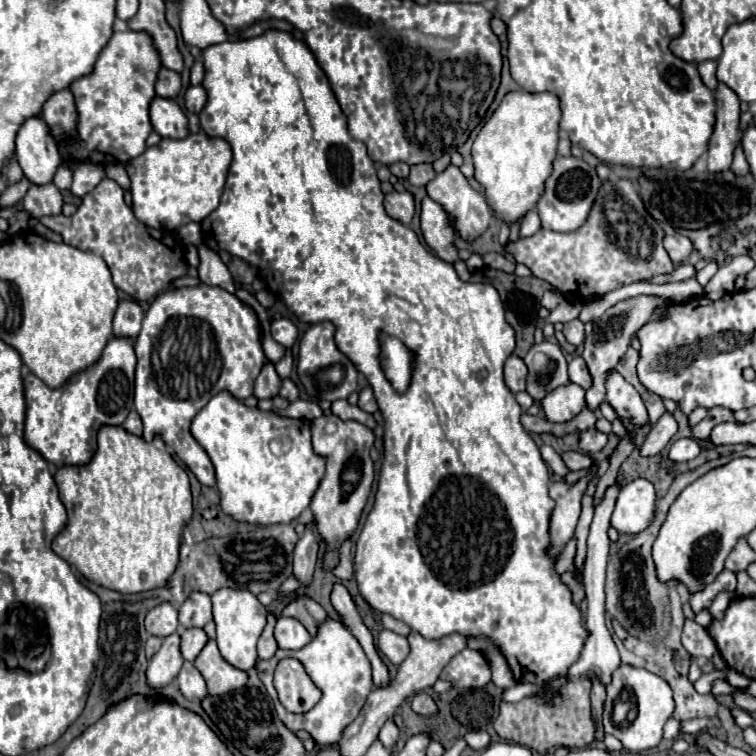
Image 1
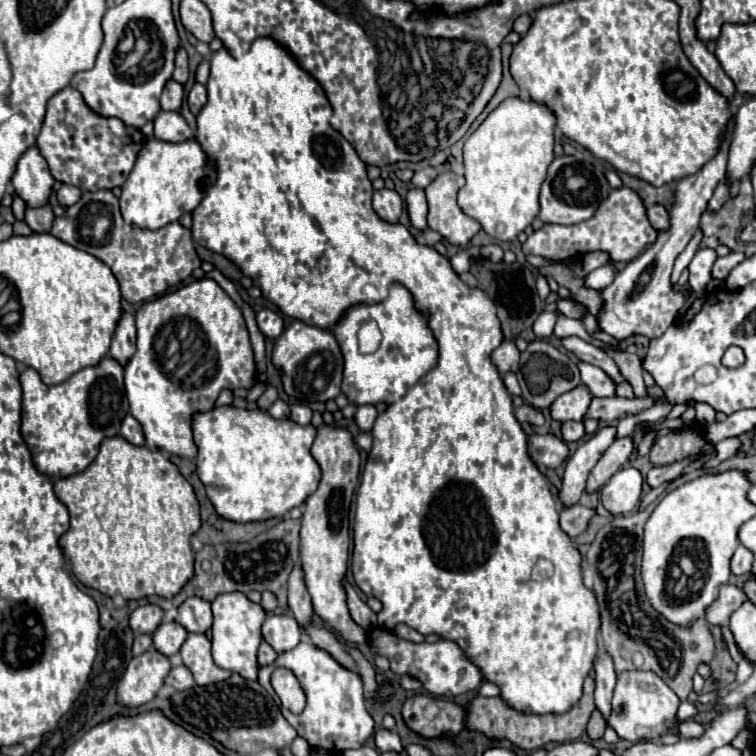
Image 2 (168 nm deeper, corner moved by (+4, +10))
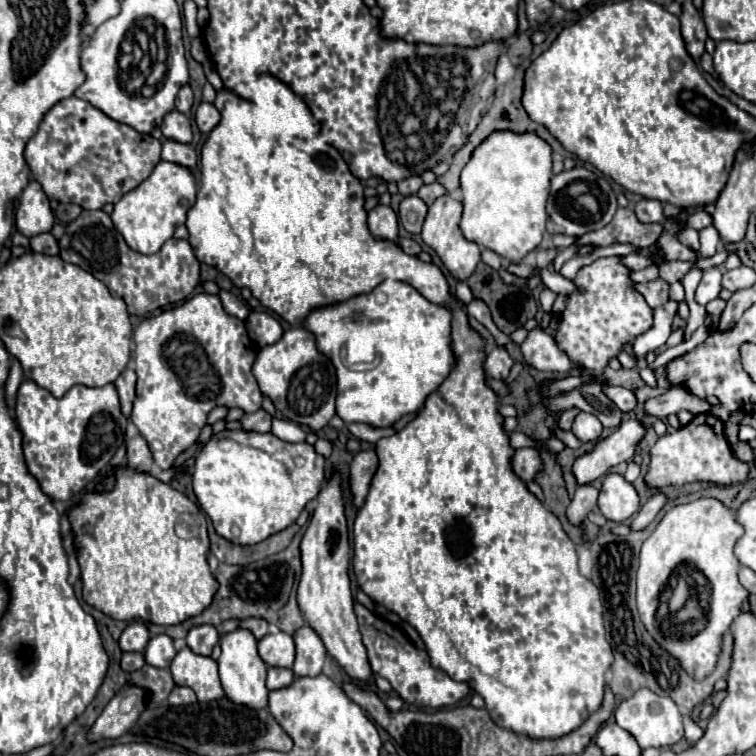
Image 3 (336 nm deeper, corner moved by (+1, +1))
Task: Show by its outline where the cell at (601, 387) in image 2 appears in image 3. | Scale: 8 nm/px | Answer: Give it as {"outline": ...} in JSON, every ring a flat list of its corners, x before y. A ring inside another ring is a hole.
{"outline":[[603,386,603,392,619,406,619,410,623,412,633,412,637,406,637,398,635,392,623,386]]}

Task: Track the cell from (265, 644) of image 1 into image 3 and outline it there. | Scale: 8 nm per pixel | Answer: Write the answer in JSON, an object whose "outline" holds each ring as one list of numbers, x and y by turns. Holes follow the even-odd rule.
{"outline":[[269,668,267,672,267,688,281,690,293,682,293,674,289,668]]}

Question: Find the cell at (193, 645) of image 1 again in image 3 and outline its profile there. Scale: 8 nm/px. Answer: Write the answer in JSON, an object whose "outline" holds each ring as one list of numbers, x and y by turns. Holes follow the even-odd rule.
{"outline":[[165,634,151,638,147,648,145,648,145,652,143,652,145,662,155,666,155,668,167,668,175,654,177,652,173,648,173,640,169,636,165,636]]}

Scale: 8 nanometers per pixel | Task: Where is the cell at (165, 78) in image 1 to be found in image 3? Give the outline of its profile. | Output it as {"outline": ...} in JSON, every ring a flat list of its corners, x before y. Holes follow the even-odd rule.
{"outline":[[173,110,171,114,167,114,167,118,163,118,161,132,163,132,165,138,181,142,181,144,189,144,193,140,189,118,185,114,179,114,177,110]]}

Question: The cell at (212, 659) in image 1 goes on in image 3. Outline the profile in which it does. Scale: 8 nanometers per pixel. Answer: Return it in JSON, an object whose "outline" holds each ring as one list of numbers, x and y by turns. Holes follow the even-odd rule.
{"outline":[[189,648,177,652,171,662,171,674,177,686,193,688,199,702,211,702,225,696,217,674,217,662,207,656,199,656]]}

